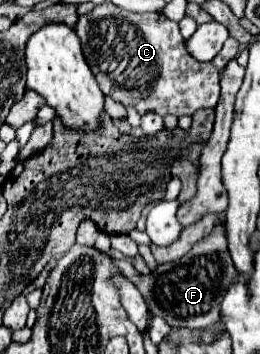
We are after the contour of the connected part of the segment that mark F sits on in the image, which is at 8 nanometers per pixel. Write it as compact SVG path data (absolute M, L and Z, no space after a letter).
M217 222L213 232L201 238L187 256L157 266L157 270L149 276L137 274L131 264L127 266L127 278L139 288L151 314L165 318L173 328L207 328L207 324L215 324L215 320L219 320L221 300L237 278L237 270L227 248L227 232L223 222Z

